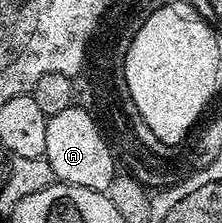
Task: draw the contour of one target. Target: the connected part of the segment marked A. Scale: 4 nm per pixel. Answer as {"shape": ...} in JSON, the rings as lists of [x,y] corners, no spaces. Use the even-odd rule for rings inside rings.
{"shape":[[[72,105],[63,108],[63,112],[48,115],[47,124],[47,148],[44,158],[51,164],[51,172],[58,183],[79,188],[91,188],[92,190],[108,191],[115,173],[115,154],[107,141],[98,121],[83,108]]]}

